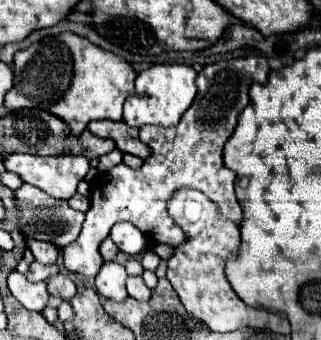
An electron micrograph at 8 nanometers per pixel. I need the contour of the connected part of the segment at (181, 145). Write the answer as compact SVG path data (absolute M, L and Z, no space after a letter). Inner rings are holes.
M261 55L211 63L197 75L197 97L183 113L177 127L141 127L139 137L151 147L151 157L143 161L141 169L117 165L109 173L99 175L99 185L91 191L91 209L87 211L83 229L79 237L63 249L65 267L73 273L95 277L103 265L99 245L109 237L109 231L117 221L131 221L149 239L155 239L155 243L165 243L171 247L185 243L187 237L183 229L175 225L167 211L173 193L185 187L205 193L225 219L239 225L243 219L243 209L235 197L237 175L223 163L223 145L231 137L239 113L249 103L249 87L253 83L265 83L267 75L269 63Z

